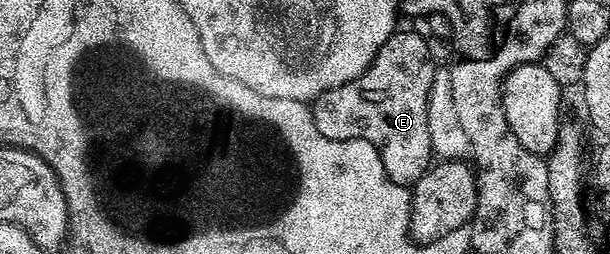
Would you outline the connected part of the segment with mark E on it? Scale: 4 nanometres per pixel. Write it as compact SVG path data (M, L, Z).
M410 28L397 29L390 40L378 48L378 56L374 56L370 68L366 68L362 76L350 80L350 84L330 88L330 92L322 92L310 106L312 119L322 136L343 142L347 138L361 138L374 144L380 154L382 168L386 168L386 176L406 187L415 184L434 162L427 123L427 101L430 100L431 82L438 66L432 63L432 50L428 42L425 35L415 34Z

